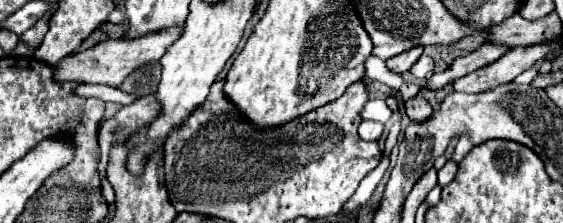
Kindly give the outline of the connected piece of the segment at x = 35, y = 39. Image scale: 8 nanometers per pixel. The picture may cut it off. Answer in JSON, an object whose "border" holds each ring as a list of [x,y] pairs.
{"border":[[[41,19],[33,29],[29,29],[27,33],[23,33],[21,37],[23,37],[23,41],[27,41],[29,45],[41,45],[41,39],[43,39],[47,27],[49,27],[49,19]]]}

